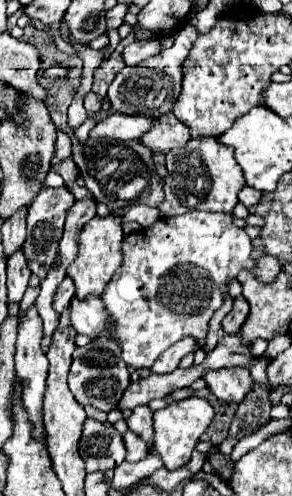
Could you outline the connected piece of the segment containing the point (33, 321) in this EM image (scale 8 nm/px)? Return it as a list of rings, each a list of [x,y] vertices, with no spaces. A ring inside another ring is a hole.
[[[30,306],[22,320],[20,320],[20,326],[18,326],[18,340],[16,340],[16,376],[22,380],[24,384],[24,390],[22,390],[22,402],[24,402],[24,408],[34,424],[34,430],[32,434],[36,438],[44,436],[44,428],[42,428],[42,392],[46,388],[46,368],[48,368],[48,360],[42,352],[42,346],[40,346],[40,340],[42,340],[42,318],[38,316],[36,312],[36,306]]]

